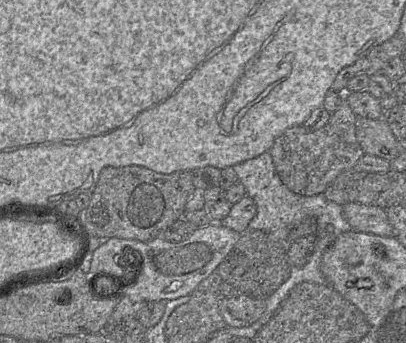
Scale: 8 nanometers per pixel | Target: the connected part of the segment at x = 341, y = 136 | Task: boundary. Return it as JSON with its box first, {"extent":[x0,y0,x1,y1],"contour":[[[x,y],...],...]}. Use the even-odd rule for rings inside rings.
{"extent":[269,97,364,196],"contour":[[[343,97],[343,102],[322,128],[309,131],[297,125],[279,135],[269,152],[283,184],[296,194],[313,196],[323,193],[342,172],[353,169],[364,154],[356,138],[356,118]]]}

